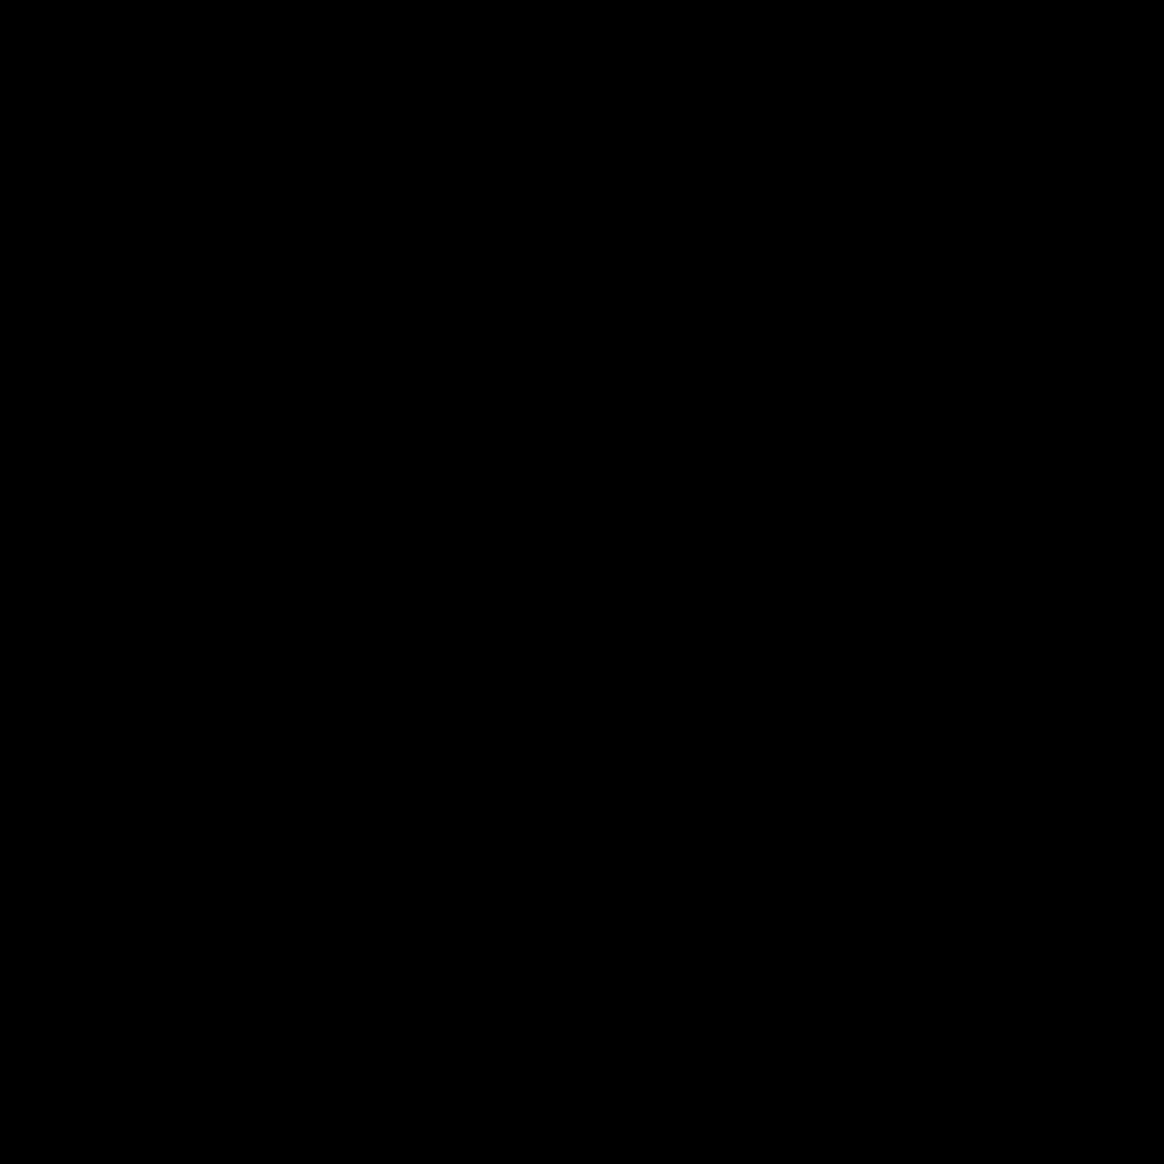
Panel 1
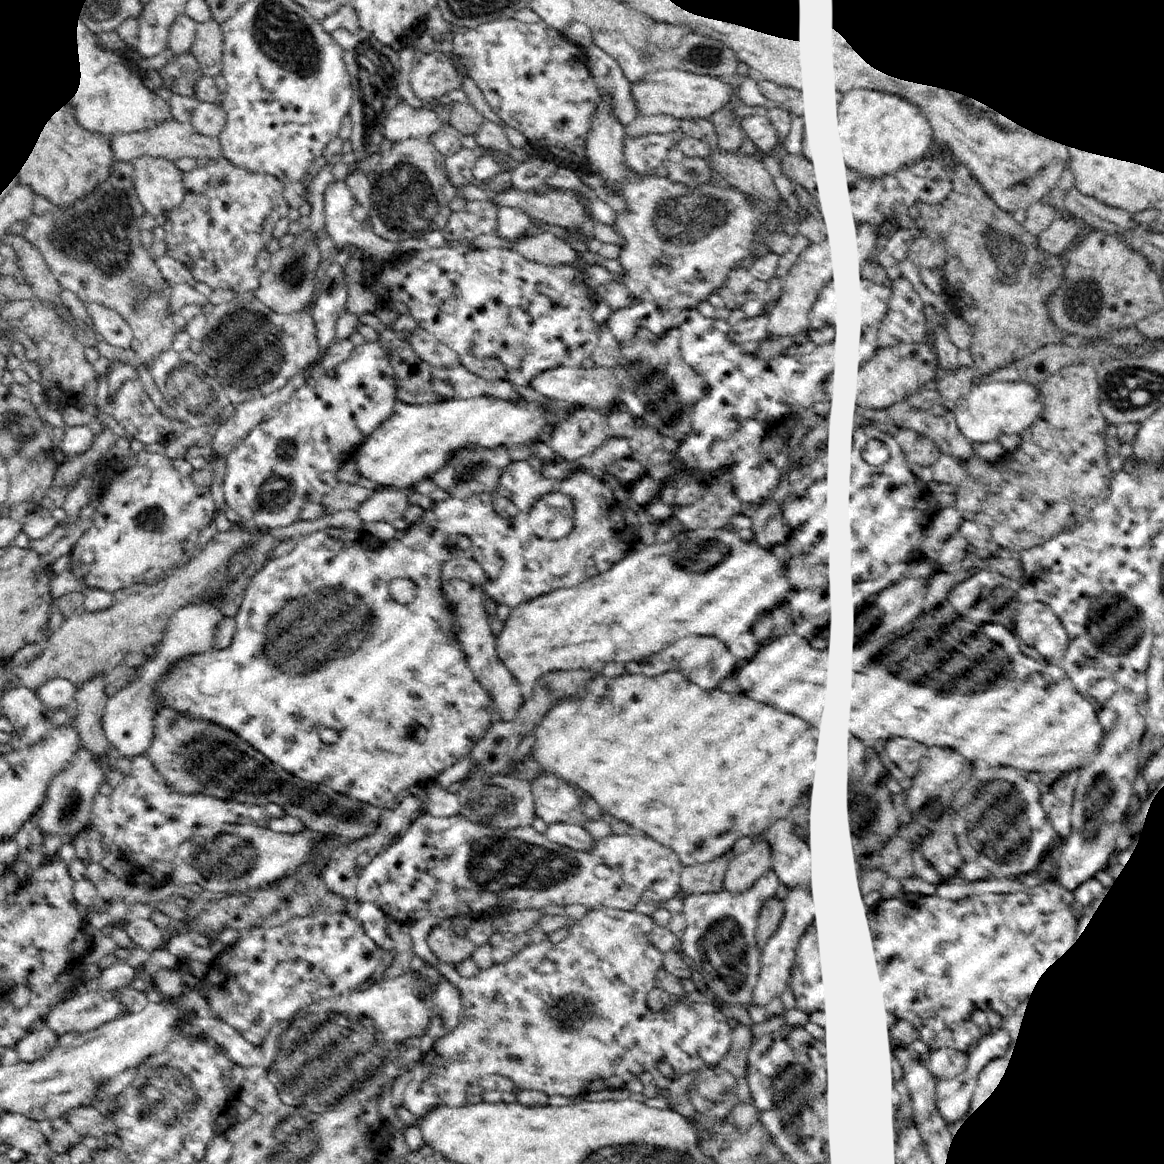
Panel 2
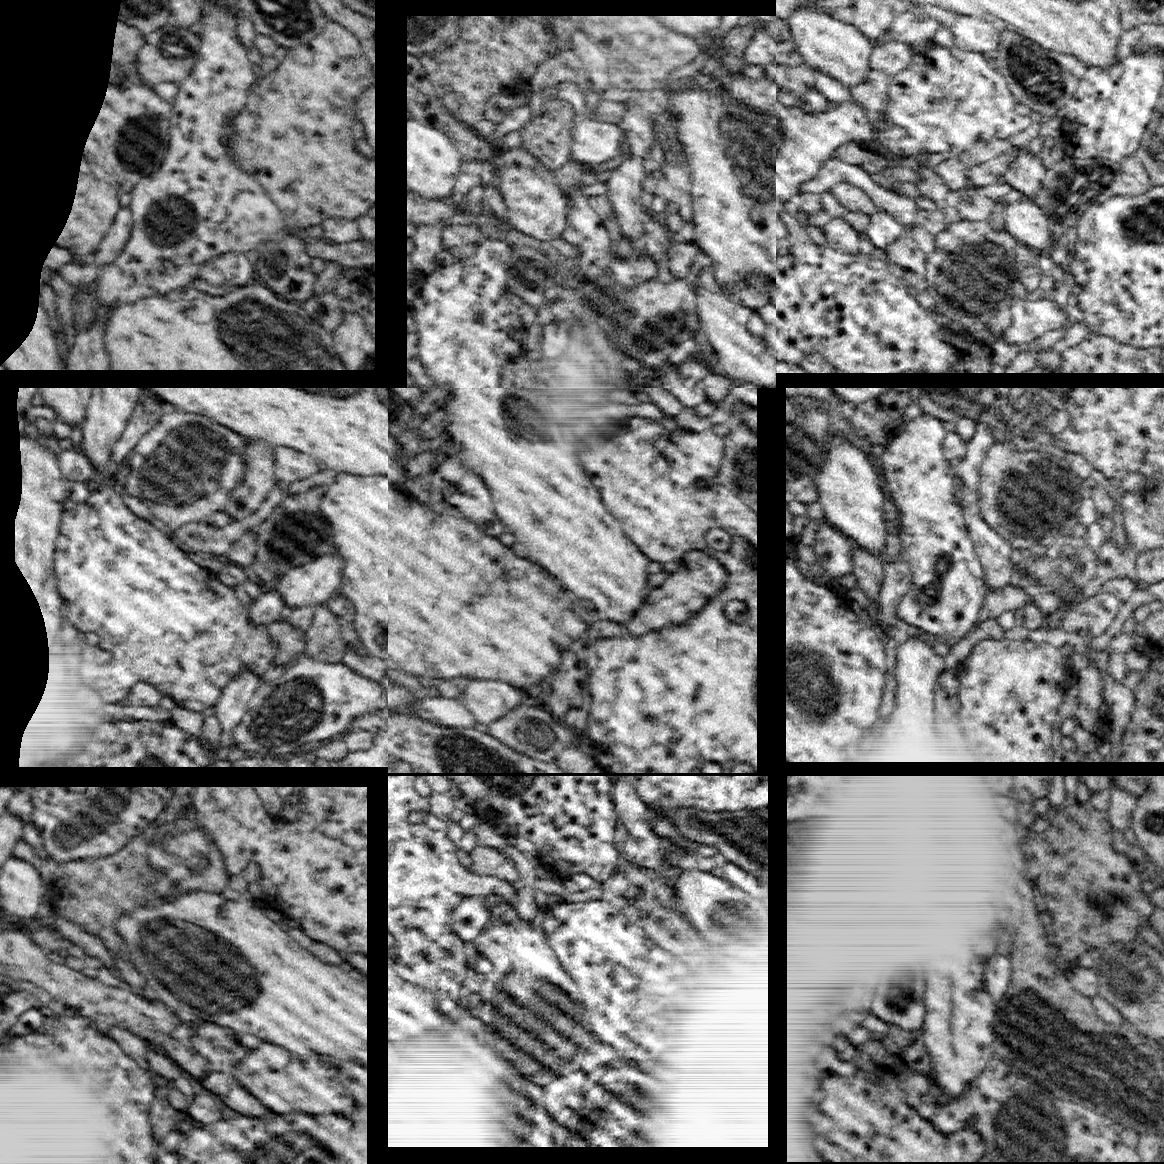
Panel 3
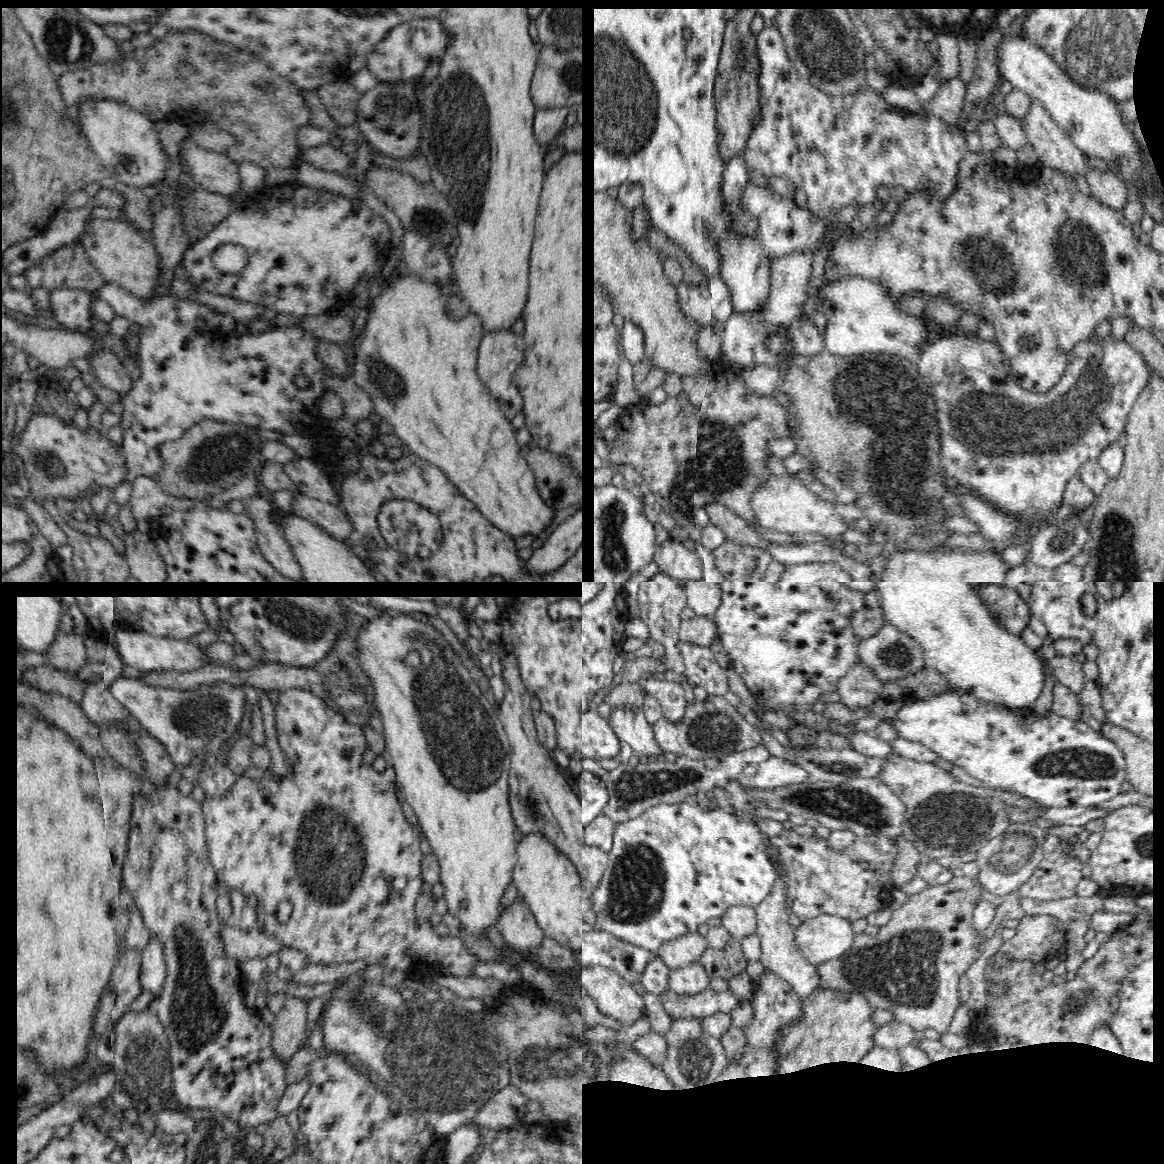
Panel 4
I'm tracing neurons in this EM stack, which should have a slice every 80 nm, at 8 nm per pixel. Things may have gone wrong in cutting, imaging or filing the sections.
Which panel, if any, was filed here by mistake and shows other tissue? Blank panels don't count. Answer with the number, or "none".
none

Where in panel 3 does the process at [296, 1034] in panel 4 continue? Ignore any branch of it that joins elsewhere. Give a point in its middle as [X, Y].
[491, 861]

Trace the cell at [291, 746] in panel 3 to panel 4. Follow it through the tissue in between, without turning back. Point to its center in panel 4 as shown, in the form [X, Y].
[182, 723]

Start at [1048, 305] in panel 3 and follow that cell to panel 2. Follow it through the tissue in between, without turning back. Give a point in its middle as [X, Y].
[343, 230]

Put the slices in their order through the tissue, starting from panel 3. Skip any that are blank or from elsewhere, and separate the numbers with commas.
3, 2, 4

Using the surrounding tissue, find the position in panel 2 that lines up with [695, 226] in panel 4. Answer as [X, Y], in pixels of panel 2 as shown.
[159, 691]

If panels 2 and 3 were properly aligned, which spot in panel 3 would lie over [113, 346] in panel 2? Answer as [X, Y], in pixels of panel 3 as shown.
[1145, 577]

